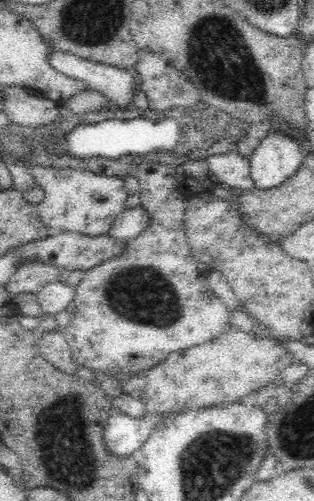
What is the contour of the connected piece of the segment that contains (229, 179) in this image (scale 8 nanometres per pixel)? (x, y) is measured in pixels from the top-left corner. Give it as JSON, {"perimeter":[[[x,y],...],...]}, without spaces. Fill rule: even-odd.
{"perimeter":[[[238,152],[214,154],[207,161],[210,172],[222,184],[230,186],[232,191],[241,193],[255,189],[252,177],[250,177],[249,160]]]}

